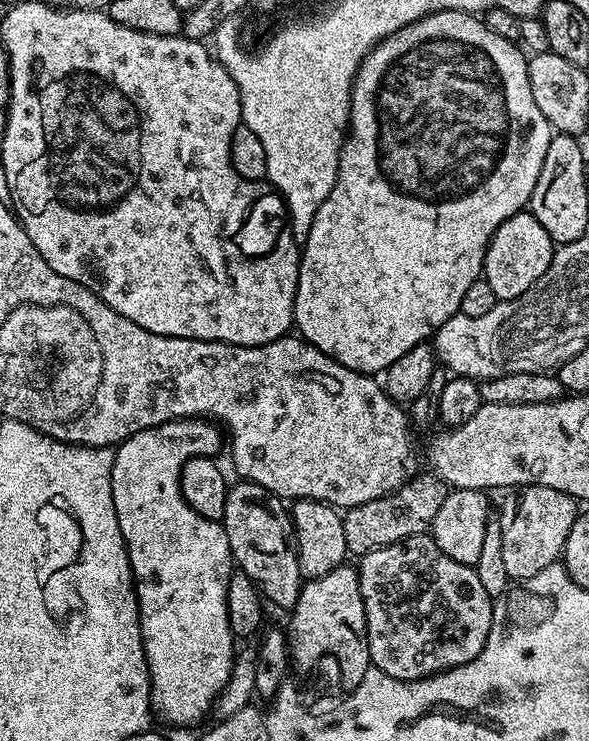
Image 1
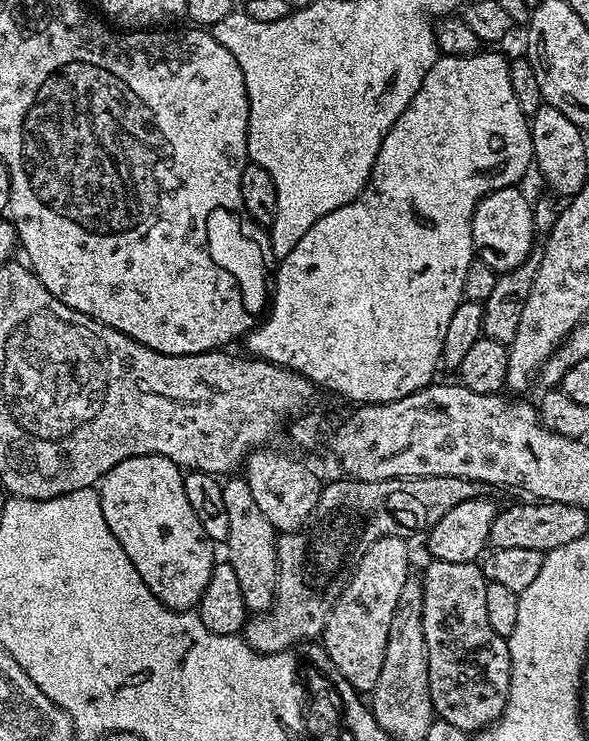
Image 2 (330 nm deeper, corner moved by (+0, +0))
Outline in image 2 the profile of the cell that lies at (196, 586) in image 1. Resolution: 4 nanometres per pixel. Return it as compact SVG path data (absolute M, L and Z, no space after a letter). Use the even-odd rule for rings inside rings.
M135 456L118 462L114 470L110 470L100 479L98 485L106 526L110 526L114 538L118 538L130 562L134 562L134 570L138 570L142 582L146 582L150 594L154 594L154 598L171 610L192 610L199 605L218 560L212 553L213 541L208 539L206 530L202 530L202 522L198 522L194 509L186 498L184 477L185 473L180 465L170 458Z

